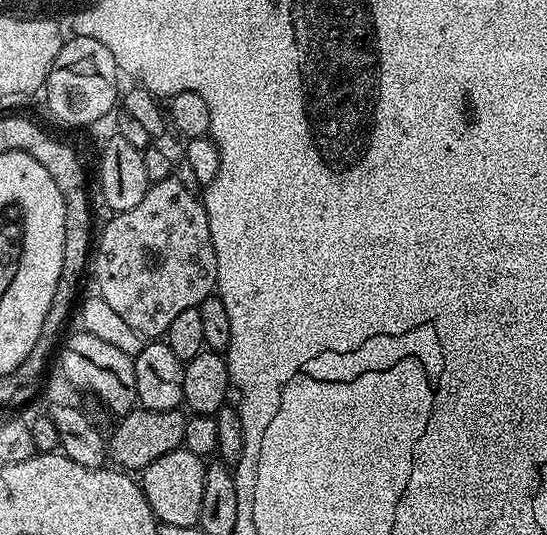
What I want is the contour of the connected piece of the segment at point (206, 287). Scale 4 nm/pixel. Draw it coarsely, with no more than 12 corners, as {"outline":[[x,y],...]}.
{"outline":[[173,176],[94,245],[99,297],[145,339],[216,288],[203,200]]}

